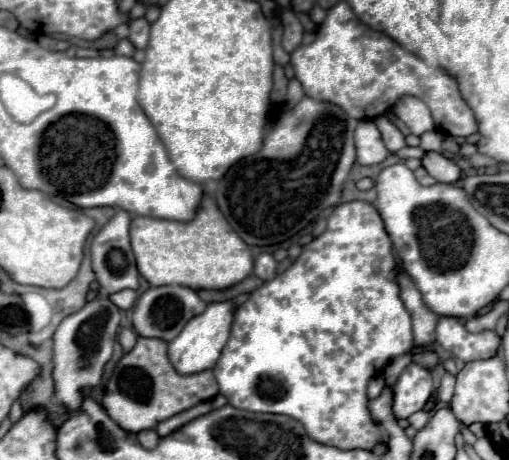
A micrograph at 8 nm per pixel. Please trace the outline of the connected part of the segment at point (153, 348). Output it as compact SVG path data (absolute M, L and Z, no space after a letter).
M139 336L131 352L125 352L117 362L115 372L105 384L105 394L101 406L107 414L129 432L141 432L155 428L157 422L171 418L203 400L211 400L219 392L217 380L211 370L197 374L179 374L167 354L167 342L161 338L143 338Z

